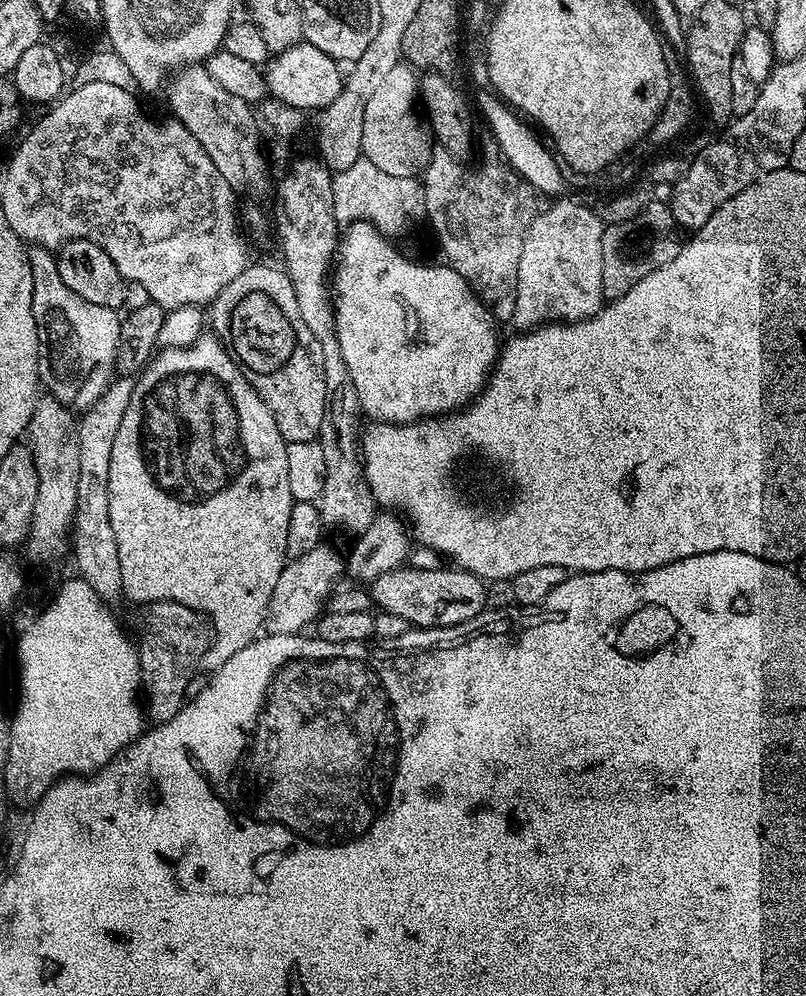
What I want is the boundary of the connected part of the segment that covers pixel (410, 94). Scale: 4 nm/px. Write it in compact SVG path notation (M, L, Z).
M401 62L384 76L364 109L361 155L378 170L399 180L406 180L414 174L419 175L432 157L429 133L413 106L416 103L417 84L417 73L407 63Z

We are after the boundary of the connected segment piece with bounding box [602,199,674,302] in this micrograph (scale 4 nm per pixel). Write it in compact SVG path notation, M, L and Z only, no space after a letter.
M656 199L632 220L605 227L602 234L602 290L605 301L618 299L652 272L657 263L656 247L667 238L671 228L674 228L671 207Z

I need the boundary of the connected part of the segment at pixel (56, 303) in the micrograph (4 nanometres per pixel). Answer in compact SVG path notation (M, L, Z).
M34 252L28 255L33 283L31 310L38 330L40 382L61 403L76 410L87 410L98 403L117 367L116 347L121 317L117 309L86 302L70 290L58 273L55 255L47 256L46 264L40 264Z

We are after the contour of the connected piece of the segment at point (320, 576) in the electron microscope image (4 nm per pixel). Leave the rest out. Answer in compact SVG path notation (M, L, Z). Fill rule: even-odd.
M321 546L310 550L310 554L293 556L285 563L282 574L278 574L278 582L274 586L274 594L268 603L266 628L273 636L295 636L303 633L304 628L313 623L321 615L320 603L329 595L328 587L339 576L345 575L345 557L332 548Z

